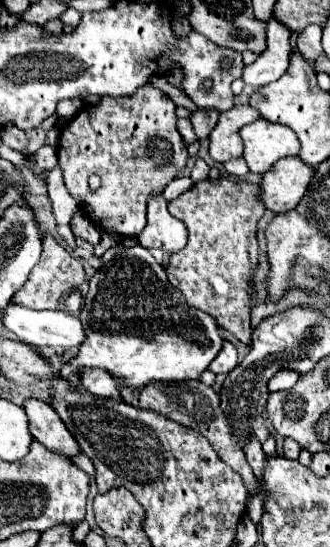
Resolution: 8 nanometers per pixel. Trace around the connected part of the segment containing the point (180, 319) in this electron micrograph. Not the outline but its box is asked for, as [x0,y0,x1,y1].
[60,245,222,389]

